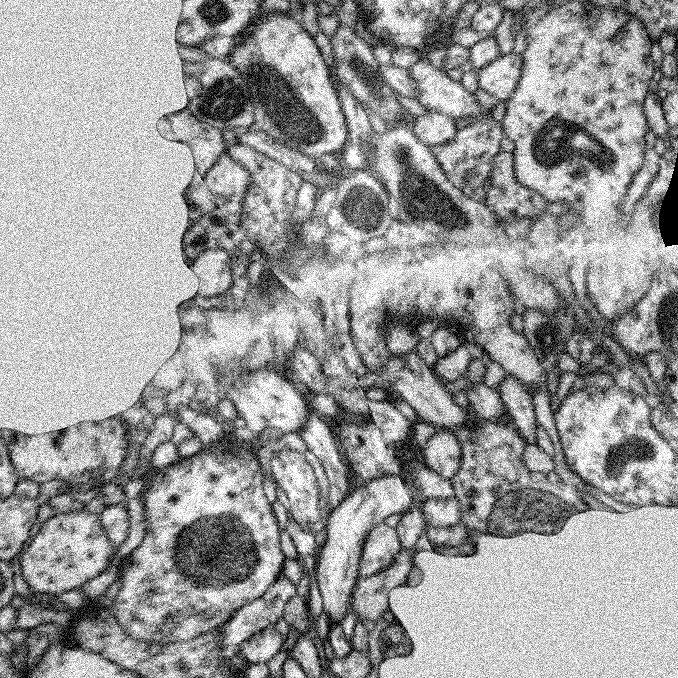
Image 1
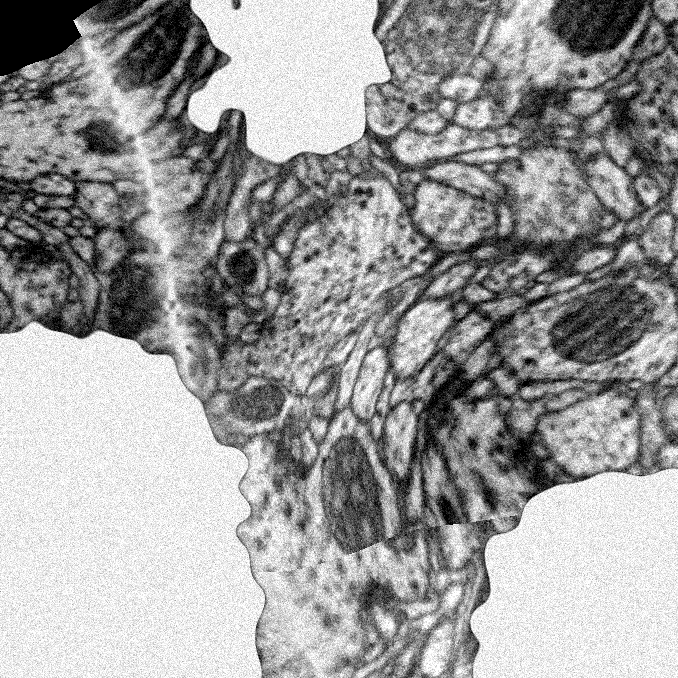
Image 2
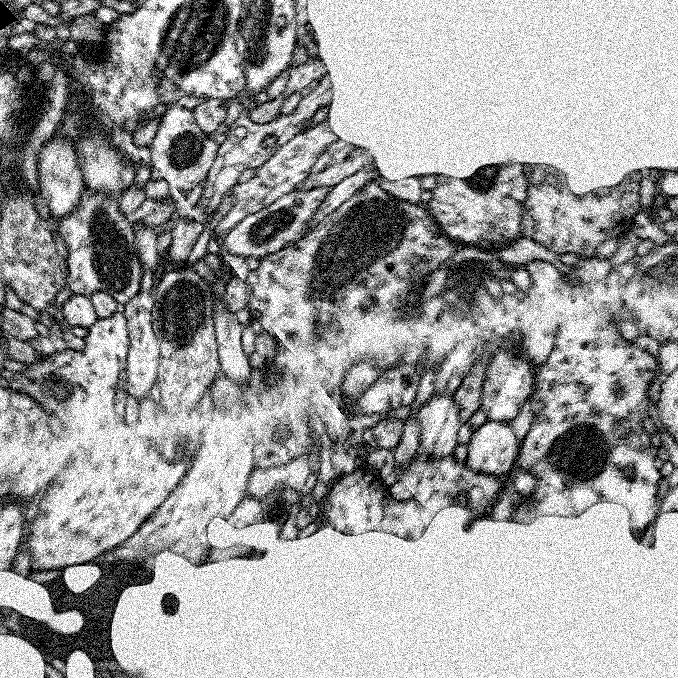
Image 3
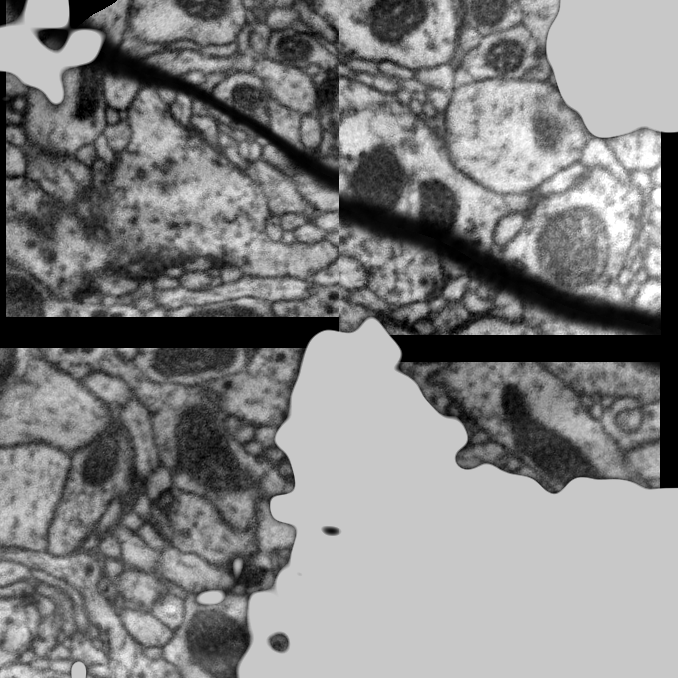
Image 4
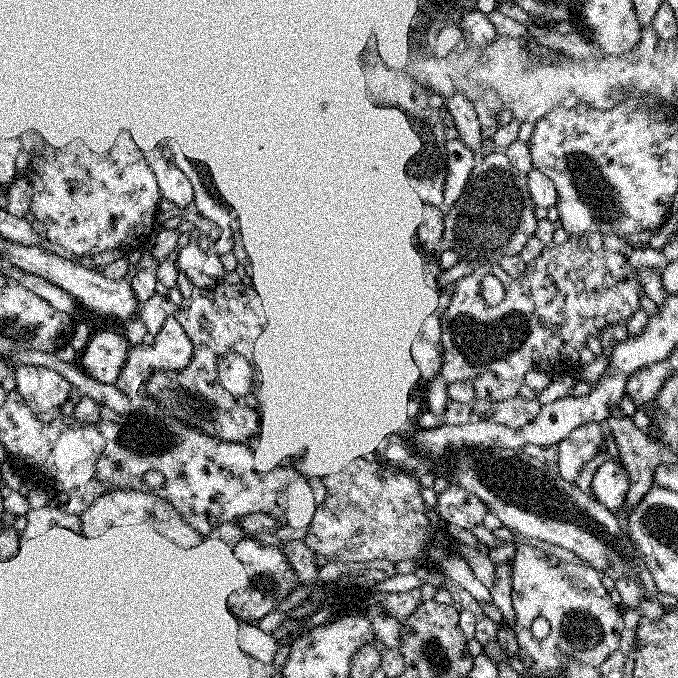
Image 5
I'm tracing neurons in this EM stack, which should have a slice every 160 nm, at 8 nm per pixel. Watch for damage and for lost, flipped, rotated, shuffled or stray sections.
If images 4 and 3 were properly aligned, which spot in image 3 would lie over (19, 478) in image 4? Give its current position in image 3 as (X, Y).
(123, 511)

